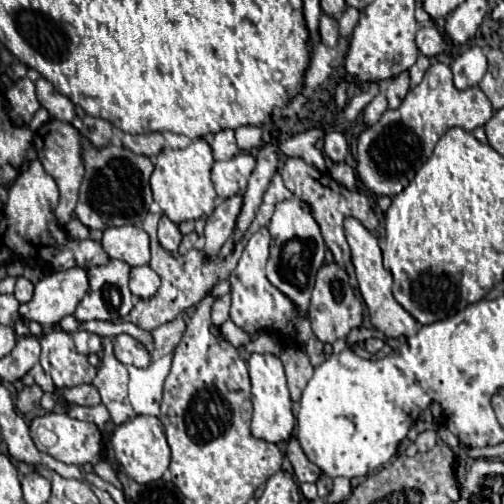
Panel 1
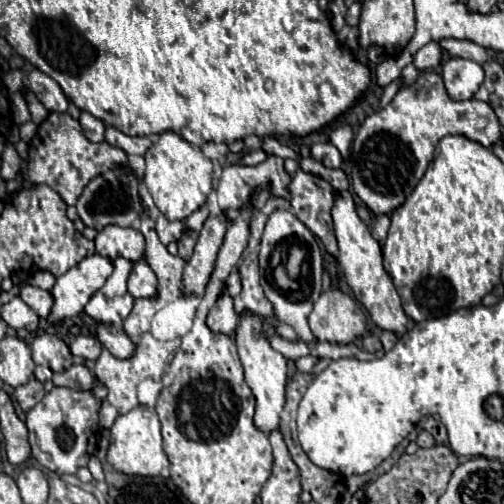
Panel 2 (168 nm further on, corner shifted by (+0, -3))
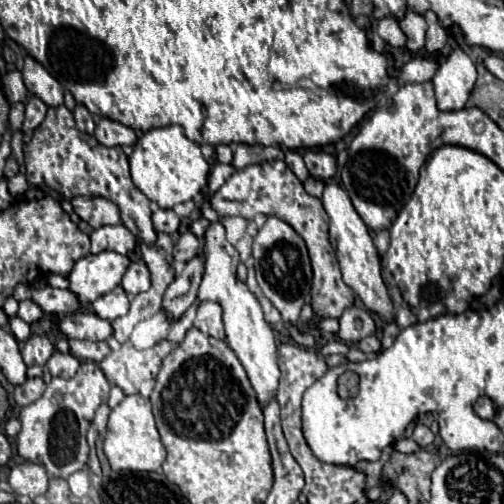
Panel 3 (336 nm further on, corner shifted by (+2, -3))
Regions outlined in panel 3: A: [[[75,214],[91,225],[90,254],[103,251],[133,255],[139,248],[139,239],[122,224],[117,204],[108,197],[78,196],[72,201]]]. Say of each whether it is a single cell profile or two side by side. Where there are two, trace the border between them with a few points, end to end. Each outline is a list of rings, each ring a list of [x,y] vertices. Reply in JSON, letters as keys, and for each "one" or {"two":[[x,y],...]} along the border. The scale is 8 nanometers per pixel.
{"A":{"two":[[121,223],[105,224],[94,229]]}}

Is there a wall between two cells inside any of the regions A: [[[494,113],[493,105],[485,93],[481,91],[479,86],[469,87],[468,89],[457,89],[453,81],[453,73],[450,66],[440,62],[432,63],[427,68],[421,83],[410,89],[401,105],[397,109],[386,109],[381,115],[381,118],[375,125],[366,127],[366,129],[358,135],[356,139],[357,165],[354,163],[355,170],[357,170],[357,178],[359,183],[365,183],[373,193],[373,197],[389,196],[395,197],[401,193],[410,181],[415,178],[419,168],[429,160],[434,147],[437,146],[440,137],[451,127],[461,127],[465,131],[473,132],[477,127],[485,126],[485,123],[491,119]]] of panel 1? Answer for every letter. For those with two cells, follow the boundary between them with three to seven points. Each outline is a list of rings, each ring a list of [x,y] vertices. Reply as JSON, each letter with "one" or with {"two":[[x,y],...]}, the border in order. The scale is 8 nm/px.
{"A":"one"}

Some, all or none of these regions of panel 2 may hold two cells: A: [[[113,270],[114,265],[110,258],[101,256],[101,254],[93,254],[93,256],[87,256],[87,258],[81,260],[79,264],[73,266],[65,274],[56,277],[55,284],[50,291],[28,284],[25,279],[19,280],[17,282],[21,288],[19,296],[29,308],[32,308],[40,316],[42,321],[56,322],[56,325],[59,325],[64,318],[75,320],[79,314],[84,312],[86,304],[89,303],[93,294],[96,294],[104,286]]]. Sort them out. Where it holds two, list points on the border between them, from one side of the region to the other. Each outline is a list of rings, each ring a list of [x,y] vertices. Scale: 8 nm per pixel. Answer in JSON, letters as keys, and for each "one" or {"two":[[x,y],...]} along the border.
{"A":{"two":[[50,290],[53,302],[45,320]]}}

